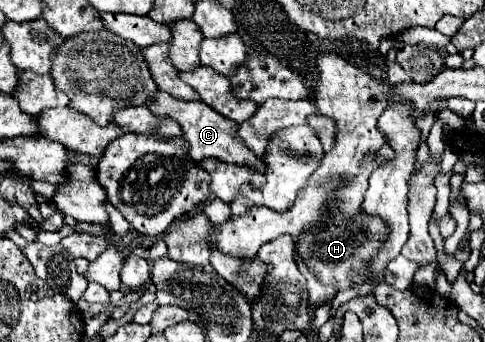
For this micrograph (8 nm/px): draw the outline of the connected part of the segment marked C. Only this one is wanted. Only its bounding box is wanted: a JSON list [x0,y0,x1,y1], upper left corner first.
[148,90,264,172]

